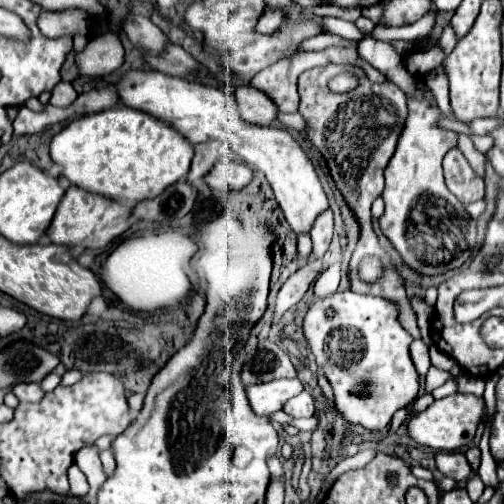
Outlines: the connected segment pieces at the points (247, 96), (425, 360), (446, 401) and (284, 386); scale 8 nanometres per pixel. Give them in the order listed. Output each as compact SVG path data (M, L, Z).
M239 86L235 90L235 98L237 104L241 106L241 116L247 122L259 124L259 126L269 126L277 120L279 116L279 108L277 104L259 88L255 86Z
M413 340L409 350L411 350L411 360L413 360L417 372L423 378L427 374L429 366L431 366L431 362L429 362L429 346L423 340Z
M451 394L447 398L433 400L433 404L427 406L423 412L413 414L407 422L407 430L409 430L409 438L413 438L417 444L451 452L461 446L467 446L473 440L481 416L483 416L481 398L473 398L469 394Z
M299 378L291 380L273 380L265 384L255 384L247 386L247 400L257 416L267 416L271 412L277 412L283 408L283 404L291 398L297 396L303 390Z

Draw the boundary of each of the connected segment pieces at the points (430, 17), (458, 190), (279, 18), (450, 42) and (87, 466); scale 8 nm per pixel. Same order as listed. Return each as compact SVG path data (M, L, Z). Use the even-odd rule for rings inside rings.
M429 12L423 18L419 18L419 22L403 26L403 28L383 28L383 26L377 26L373 30L373 36L379 38L379 40L385 40L385 42L387 40L413 40L415 42L415 40L431 36L433 26L435 26L435 14Z
M451 148L443 160L443 172L445 172L445 184L447 188L459 198L461 204L471 204L483 198L485 194L485 182L475 176L469 162L461 154L459 148Z
M267 8L265 14L259 18L257 32L271 34L271 32L275 32L285 22L285 18L287 18L287 14L281 8Z
M447 26L447 28L445 28L445 32L443 32L443 36L439 38L439 46L441 46L443 54L447 56L447 54L453 50L453 46L455 46L455 44L457 44L455 32L453 32L453 28L451 28L451 26Z
M91 444L91 446L81 448L75 454L75 464L81 468L81 472L89 480L91 490L87 492L87 498L89 498L89 502L93 502L97 488L107 480L107 474L103 472L103 466L101 466L101 460L99 460L99 454L97 454L97 446Z

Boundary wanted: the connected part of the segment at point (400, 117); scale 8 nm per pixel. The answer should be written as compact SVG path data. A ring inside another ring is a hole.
M325 66L325 68L313 68L307 70L299 76L299 114L307 120L309 130L307 136L315 144L315 148L323 154L327 160L327 166L331 170L331 176L349 202L349 206L355 210L357 220L361 224L361 240L357 244L357 250L353 252L353 258L349 262L349 280L351 280L351 290L359 294L371 294L371 296L381 296L389 302L399 304L399 324L403 326L413 338L419 338L419 326L415 310L409 306L405 288L401 286L399 276L395 274L391 262L387 260L385 252L379 248L377 236L371 230L371 202L383 192L383 172L385 166L389 164L391 156L395 154L399 136L405 128L405 120L409 116L407 108L407 96L393 84L373 84L369 82L367 76L363 76L359 70L353 70L359 74L359 84L357 88L345 92L345 94L335 94L329 90L329 80L333 74L339 74L339 68L343 66ZM375 256L383 264L383 280L377 282L363 282L359 278L359 264L363 258Z

